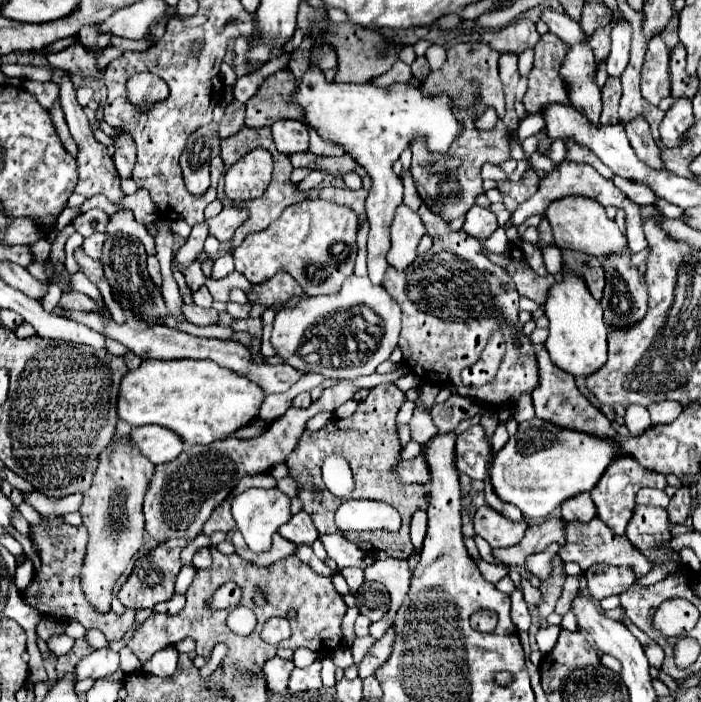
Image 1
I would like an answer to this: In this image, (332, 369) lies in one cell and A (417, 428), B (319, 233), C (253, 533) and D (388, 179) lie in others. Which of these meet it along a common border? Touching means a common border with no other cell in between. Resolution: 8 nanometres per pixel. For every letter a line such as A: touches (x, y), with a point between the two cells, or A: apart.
A: apart
B: touches (335, 292)
C: apart
D: touches (372, 281)

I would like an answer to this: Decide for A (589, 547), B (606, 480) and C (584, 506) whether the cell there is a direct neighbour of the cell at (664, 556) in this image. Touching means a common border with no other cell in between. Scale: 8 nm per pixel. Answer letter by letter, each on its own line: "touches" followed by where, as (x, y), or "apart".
A: touches (638, 549)
B: touches (630, 518)
C: apart

